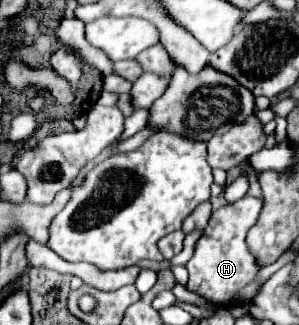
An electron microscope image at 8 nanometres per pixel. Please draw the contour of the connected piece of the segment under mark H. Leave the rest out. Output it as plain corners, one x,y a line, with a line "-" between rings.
243,196
241,200
237,200
233,204
213,210
207,228
201,232
199,240
195,242
193,258
187,264
187,270
189,270
187,290
209,298
217,306
229,306
235,292
241,290
245,284
249,284
255,278
259,268
245,244
245,236
247,236
249,228
257,222
261,206
263,206
263,202
259,198

